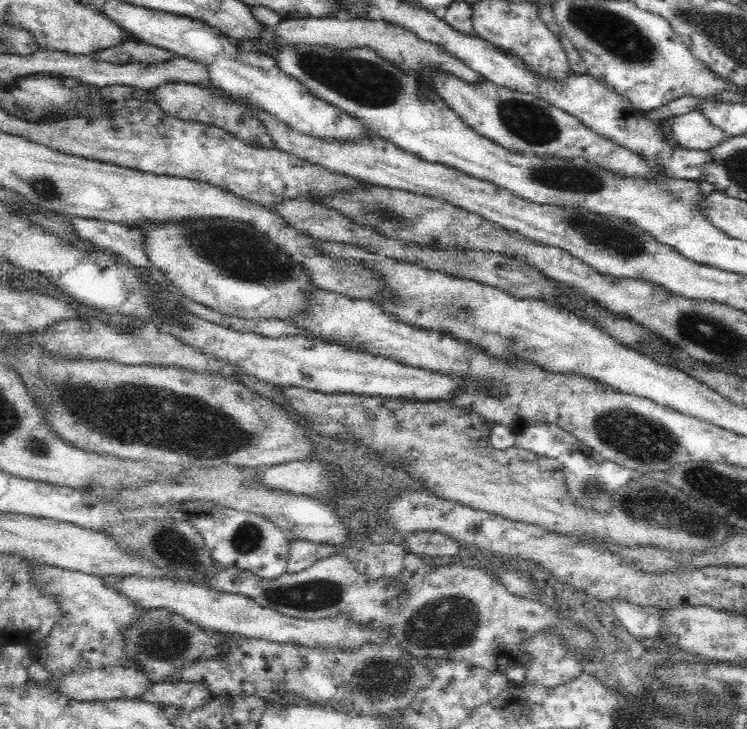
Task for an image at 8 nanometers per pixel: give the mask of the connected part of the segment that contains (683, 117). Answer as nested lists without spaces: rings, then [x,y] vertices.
[[[696,110],[673,117],[670,136],[685,149],[699,151],[711,150],[726,138],[722,129]]]

